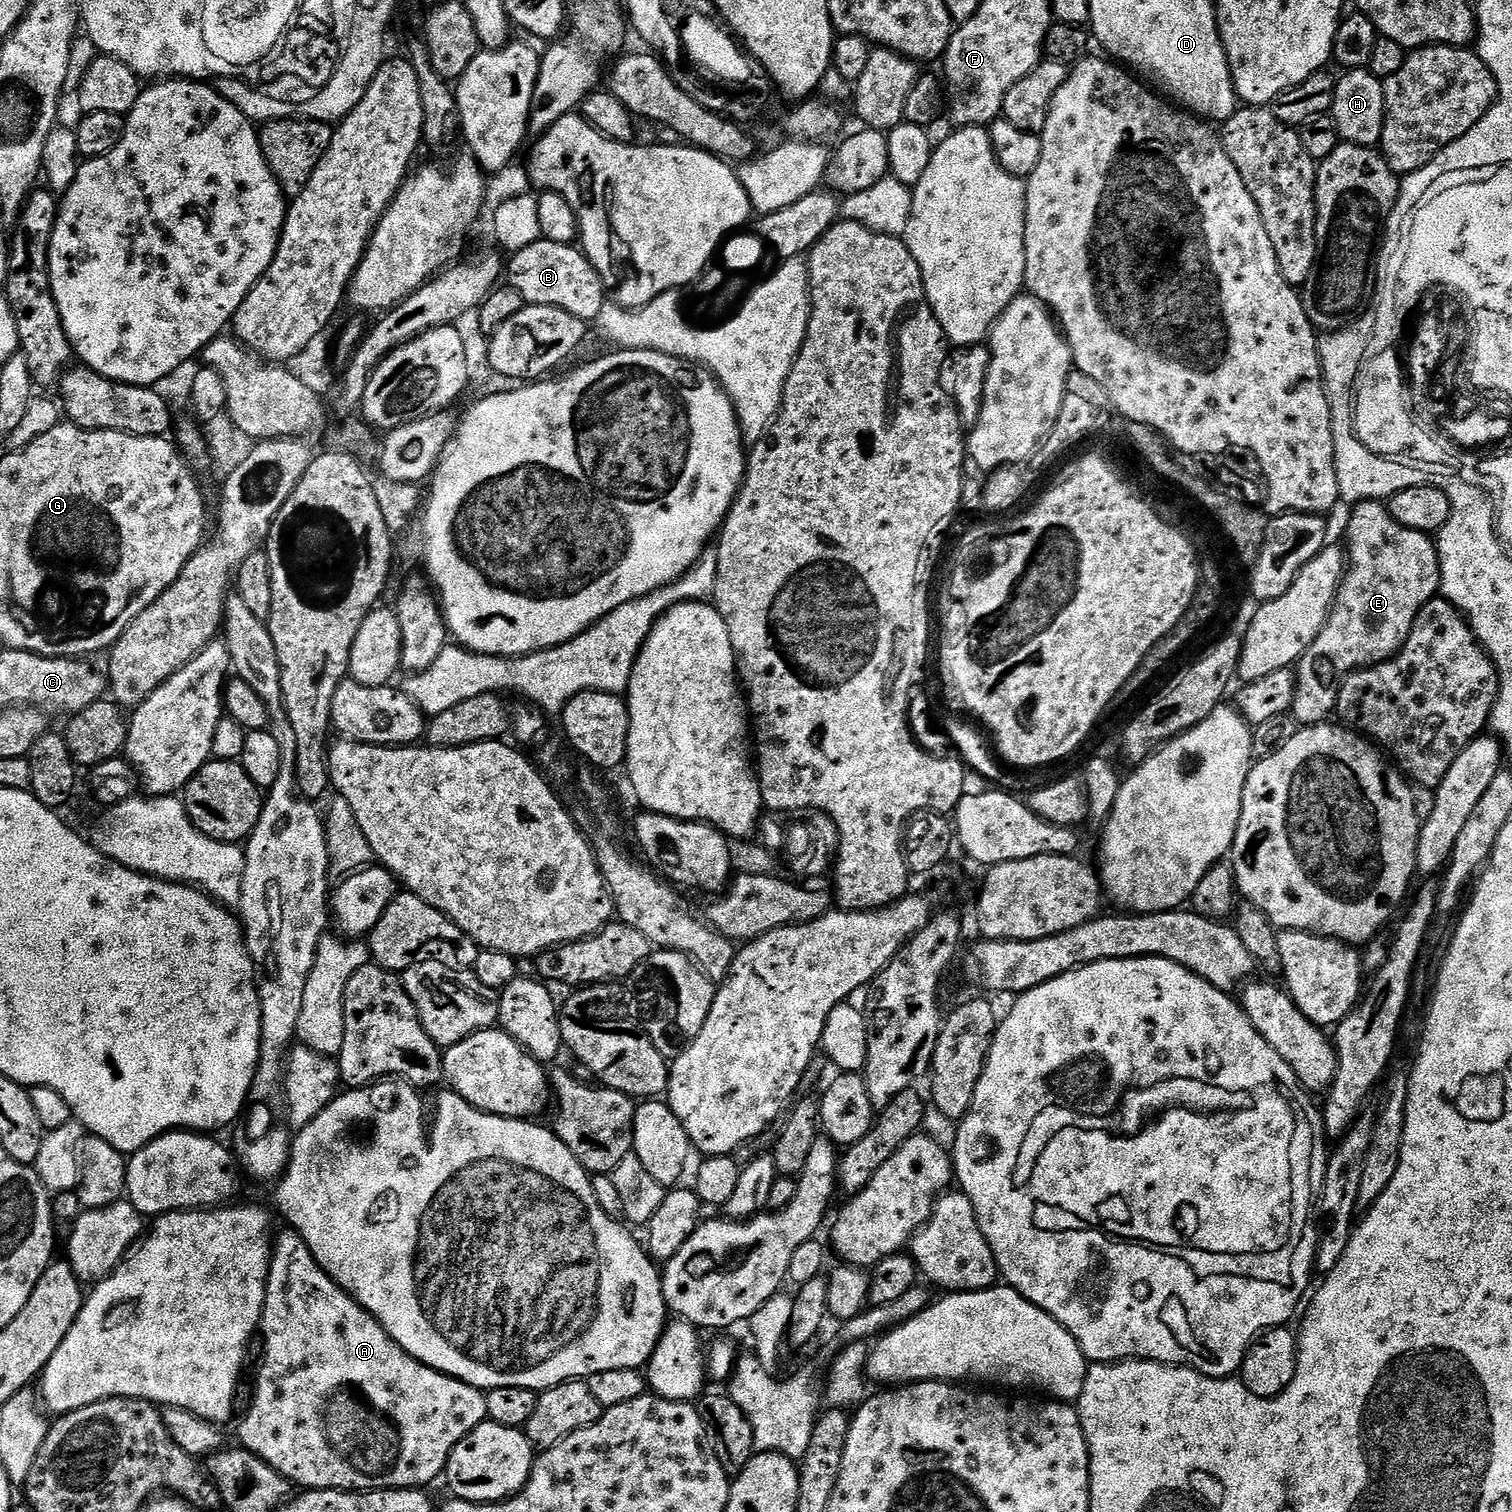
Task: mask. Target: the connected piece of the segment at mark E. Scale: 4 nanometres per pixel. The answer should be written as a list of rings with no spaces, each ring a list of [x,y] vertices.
[[[1364,500],[1352,512],[1348,520],[1348,544],[1346,543],[1346,571],[1344,581],[1336,592],[1336,601],[1328,611],[1326,622],[1314,638],[1314,642],[1302,654],[1295,665],[1296,693],[1291,715],[1301,725],[1325,723],[1336,711],[1336,699],[1340,693],[1340,682],[1349,672],[1362,668],[1373,668],[1384,660],[1396,655],[1396,651],[1406,642],[1414,626],[1414,618],[1440,591],[1440,569],[1442,556],[1432,545],[1433,537],[1427,532],[1403,528],[1389,514],[1387,507],[1376,500]]]

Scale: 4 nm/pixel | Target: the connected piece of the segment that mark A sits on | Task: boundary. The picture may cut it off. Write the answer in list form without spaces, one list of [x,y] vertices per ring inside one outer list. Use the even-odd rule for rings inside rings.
[[[284,1230],[284,1233],[275,1237],[272,1246],[272,1261],[270,1262],[270,1270],[268,1271],[268,1285],[266,1286],[266,1302],[264,1303],[264,1313],[260,1319],[259,1331],[264,1332],[264,1361],[260,1364],[260,1373],[256,1376],[256,1397],[252,1400],[252,1405],[248,1408],[248,1413],[244,1416],[244,1421],[240,1424],[240,1440],[239,1443],[248,1452],[253,1452],[258,1458],[262,1458],[273,1468],[278,1474],[282,1474],[287,1478],[293,1486],[299,1486],[304,1490],[319,1490],[321,1488],[338,1488],[341,1490],[375,1490],[378,1488],[424,1488],[432,1484],[436,1479],[445,1475],[448,1459],[454,1450],[454,1446],[458,1446],[458,1442],[462,1442],[462,1438],[466,1438],[466,1434],[470,1434],[478,1425],[483,1424],[488,1419],[488,1411],[486,1410],[486,1395],[481,1389],[470,1386],[466,1382],[462,1382],[453,1376],[442,1374],[438,1370],[434,1370],[430,1366],[426,1366],[422,1362],[418,1362],[410,1354],[406,1354],[406,1350],[402,1350],[402,1346],[398,1346],[398,1342],[394,1342],[394,1338],[390,1338],[390,1334],[374,1319],[371,1314],[365,1310],[361,1304],[350,1294],[346,1294],[346,1290],[342,1290],[335,1284],[326,1274],[326,1270],[322,1270],[322,1266],[318,1266],[318,1262],[310,1254],[310,1246],[306,1246],[306,1242],[291,1230]]]

